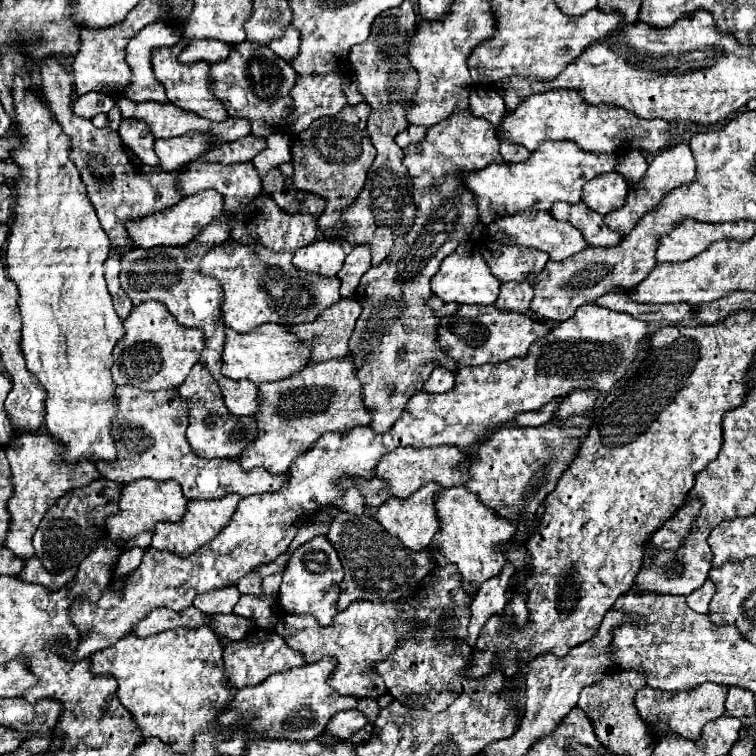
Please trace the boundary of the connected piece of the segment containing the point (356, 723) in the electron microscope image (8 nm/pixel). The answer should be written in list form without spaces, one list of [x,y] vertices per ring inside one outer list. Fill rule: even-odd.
[[[345,710],[345,712],[339,712],[331,718],[331,722],[327,724],[327,732],[335,738],[341,738],[341,740],[349,740],[357,730],[361,730],[369,720],[365,718],[365,714],[361,714],[359,710]]]

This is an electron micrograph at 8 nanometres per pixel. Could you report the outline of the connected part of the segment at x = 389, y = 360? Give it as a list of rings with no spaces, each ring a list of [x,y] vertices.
[[[469,110],[455,112],[445,122],[427,128],[423,142],[411,144],[403,152],[403,164],[413,178],[417,214],[411,230],[395,240],[391,254],[361,276],[355,300],[363,312],[349,338],[349,354],[363,384],[363,404],[373,410],[369,426],[377,434],[389,432],[407,400],[423,390],[425,380],[437,366],[445,366],[451,372],[457,370],[457,364],[437,346],[439,318],[427,306],[433,294],[429,282],[443,258],[469,240],[473,226],[479,222],[475,198],[463,186],[459,172],[475,172],[483,170],[489,162],[503,162],[495,126],[485,118],[471,116]]]

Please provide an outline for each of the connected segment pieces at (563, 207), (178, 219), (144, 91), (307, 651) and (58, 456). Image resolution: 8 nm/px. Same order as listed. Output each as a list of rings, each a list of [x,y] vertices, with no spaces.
[[[555,202],[551,208],[551,216],[555,220],[567,220],[575,228],[579,228],[591,246],[615,246],[621,242],[621,236],[609,230],[603,222],[603,216],[595,210],[587,208],[587,204],[563,204]]]
[[[203,190],[193,196],[181,198],[173,208],[167,208],[165,212],[157,212],[151,216],[145,216],[143,220],[133,220],[127,224],[127,236],[131,236],[131,244],[135,248],[153,248],[153,246],[183,246],[189,244],[195,234],[199,234],[209,222],[223,216],[223,198],[219,192]]]
[[[149,24],[127,44],[127,64],[131,68],[131,84],[127,86],[127,98],[139,102],[167,104],[163,86],[155,80],[151,70],[151,52],[155,48],[173,46],[181,40],[179,30],[167,28],[165,24]]]
[[[353,602],[345,612],[339,612],[329,626],[321,626],[313,616],[293,616],[287,614],[275,624],[275,632],[285,640],[285,644],[303,654],[307,662],[321,660],[323,656],[335,658],[337,666],[333,670],[333,678],[329,678],[329,686],[335,688],[341,696],[377,699],[387,693],[383,679],[373,664],[377,660],[385,660],[391,650],[397,648],[401,638],[411,636],[423,624],[415,620],[401,620],[397,614],[401,612],[403,602]]]
[[[31,432],[19,434],[11,444],[7,444],[5,452],[11,464],[13,484],[15,484],[15,492],[9,500],[11,526],[7,534],[7,548],[15,556],[29,560],[35,554],[31,544],[35,528],[43,520],[47,508],[51,508],[51,504],[55,504],[59,496],[65,496],[71,490],[83,488],[93,480],[99,480],[101,476],[95,464],[91,464],[91,460],[83,460],[83,464],[63,464],[63,444],[59,444],[59,440],[47,434],[31,434]]]

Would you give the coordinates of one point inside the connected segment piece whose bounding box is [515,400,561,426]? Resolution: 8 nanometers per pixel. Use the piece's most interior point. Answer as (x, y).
(542, 416)

